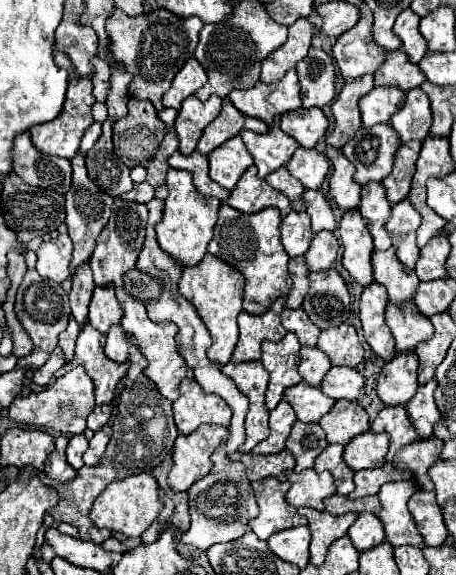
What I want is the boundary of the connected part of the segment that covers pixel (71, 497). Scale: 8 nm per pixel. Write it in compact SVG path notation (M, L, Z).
M113 325L109 329L105 355L109 359L125 357L131 361L125 383L121 383L121 395L117 395L117 399L119 399L117 411L119 413L113 419L113 435L111 435L105 455L101 457L99 465L79 469L79 477L69 483L57 483L57 481L49 479L45 473L39 473L41 483L47 487L53 487L59 493L59 503L49 511L49 515L59 523L75 525L79 529L79 537L83 537L87 541L95 541L95 543L103 543L105 539L113 537L113 531L99 529L93 525L93 521L89 519L93 501L105 491L105 487L109 483L125 479L127 475L137 475L137 473L155 469L163 461L163 457L173 449L173 441L179 435L179 431L173 423L171 401L165 399L157 391L157 387L153 387L153 383L143 375L143 369L147 367L147 359L141 355L139 347L133 347L131 343L127 343L125 333L121 331L121 325Z

